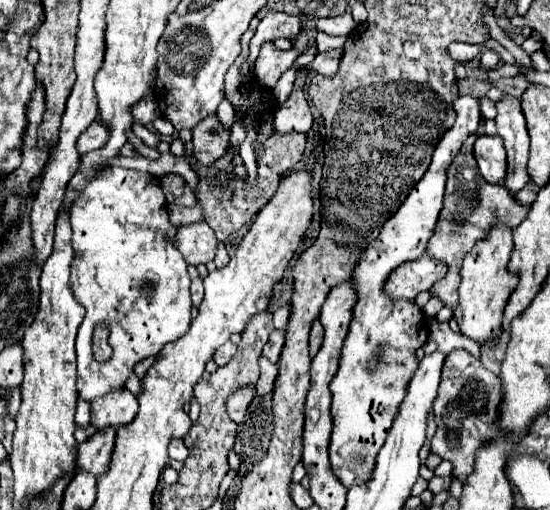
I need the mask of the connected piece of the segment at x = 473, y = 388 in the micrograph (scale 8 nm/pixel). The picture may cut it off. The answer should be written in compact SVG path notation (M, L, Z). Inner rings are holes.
M454 349L446 355L438 399L434 401L434 419L438 431L432 439L432 453L454 463L454 475L460 481L472 473L474 451L482 441L494 435L494 419L500 403L500 377L490 373L474 355L466 349Z

